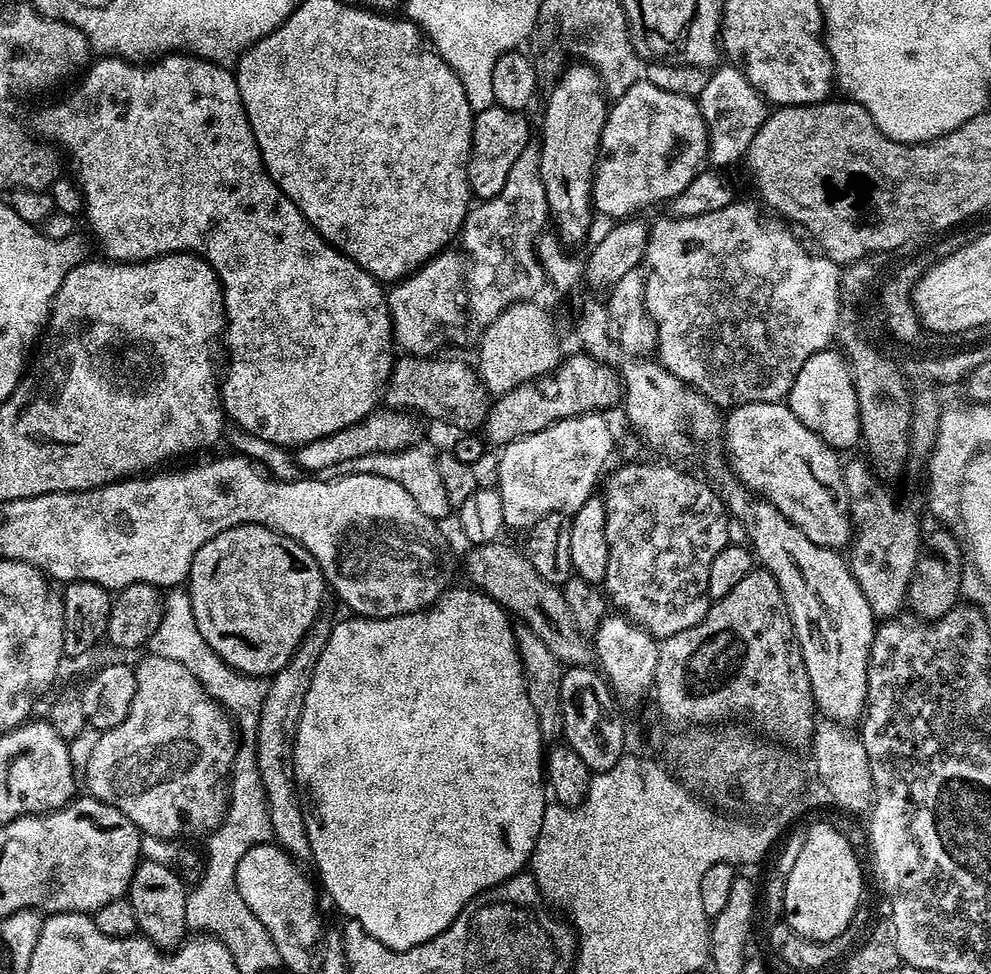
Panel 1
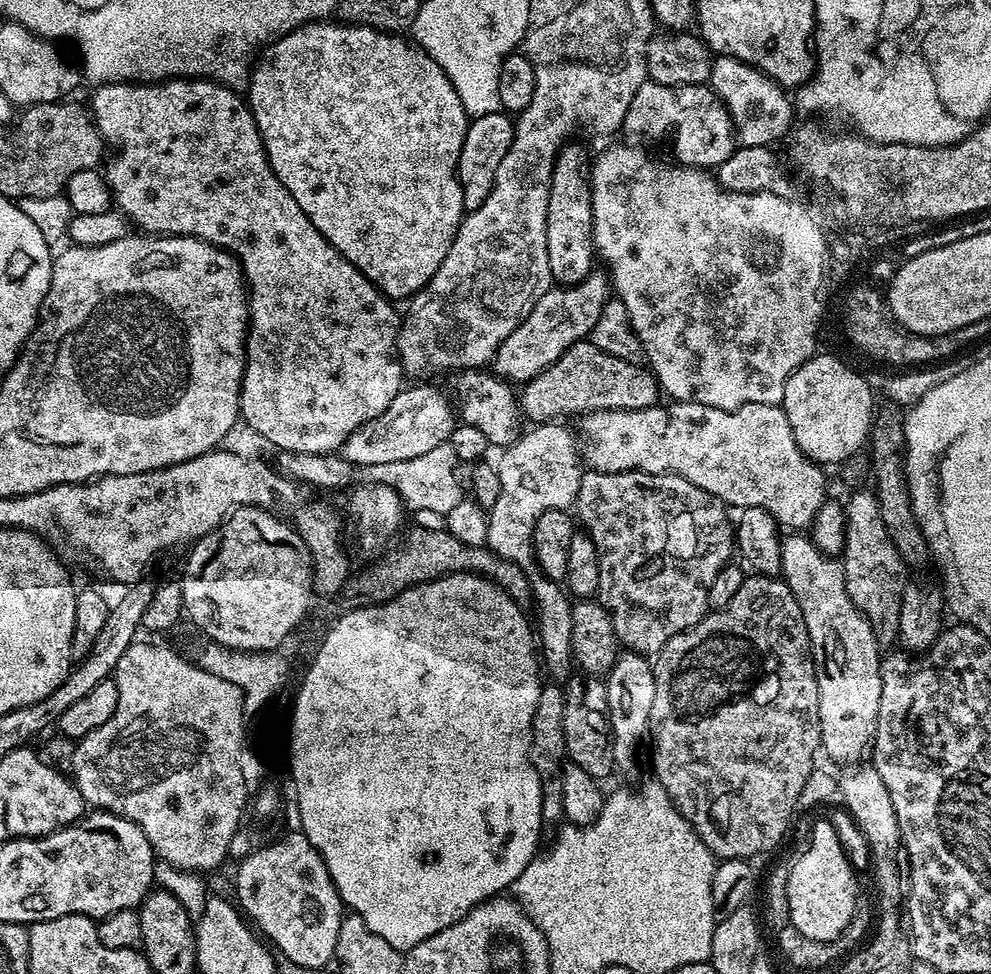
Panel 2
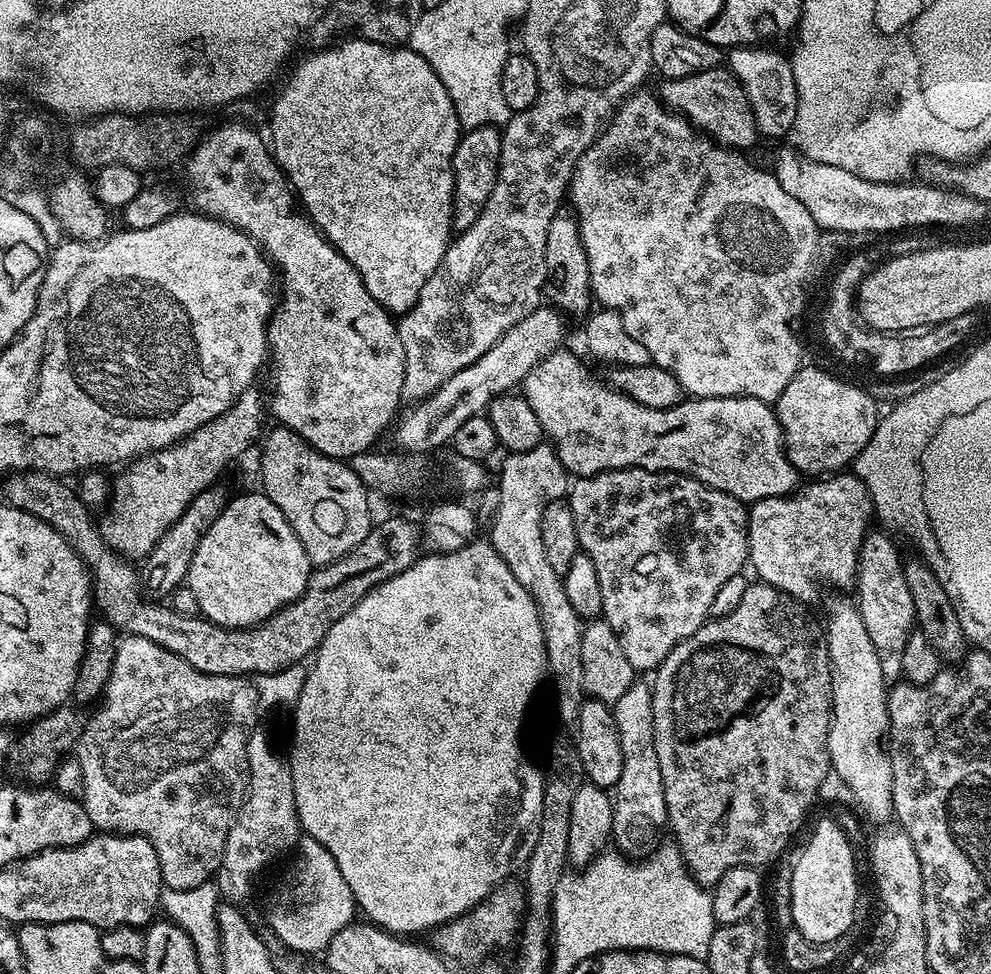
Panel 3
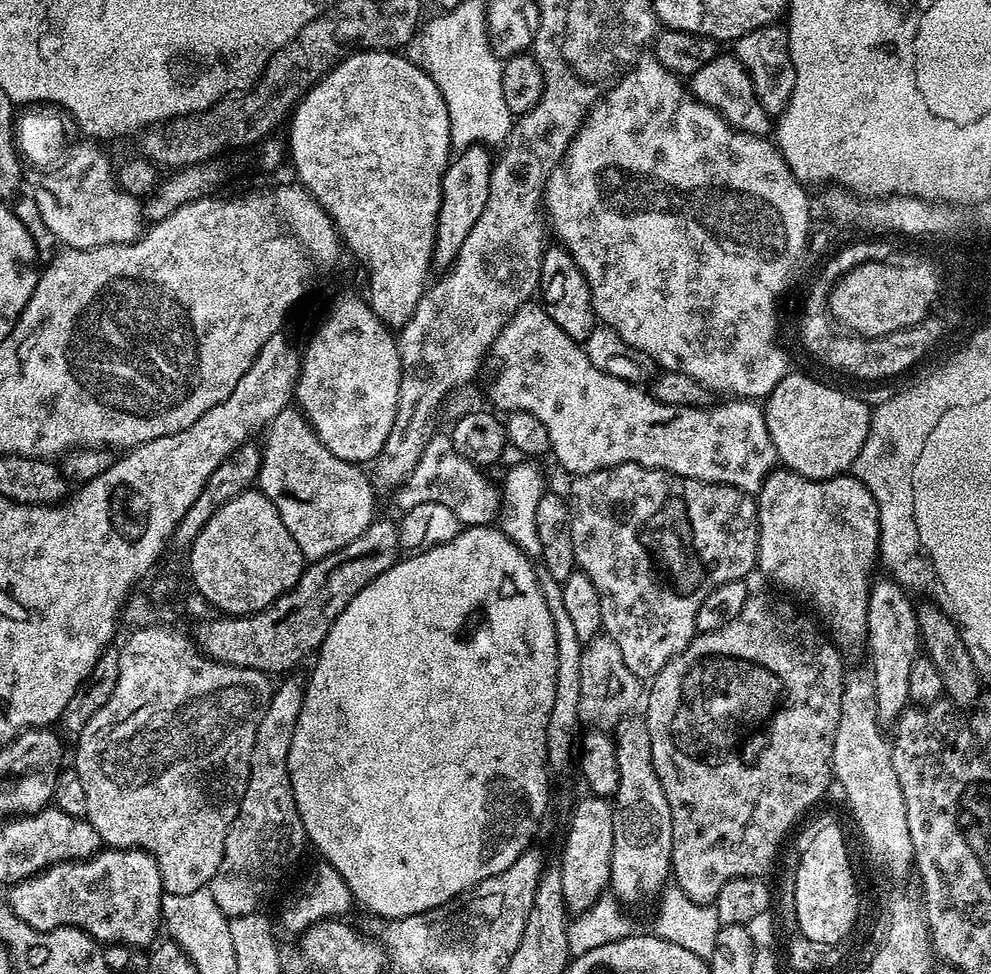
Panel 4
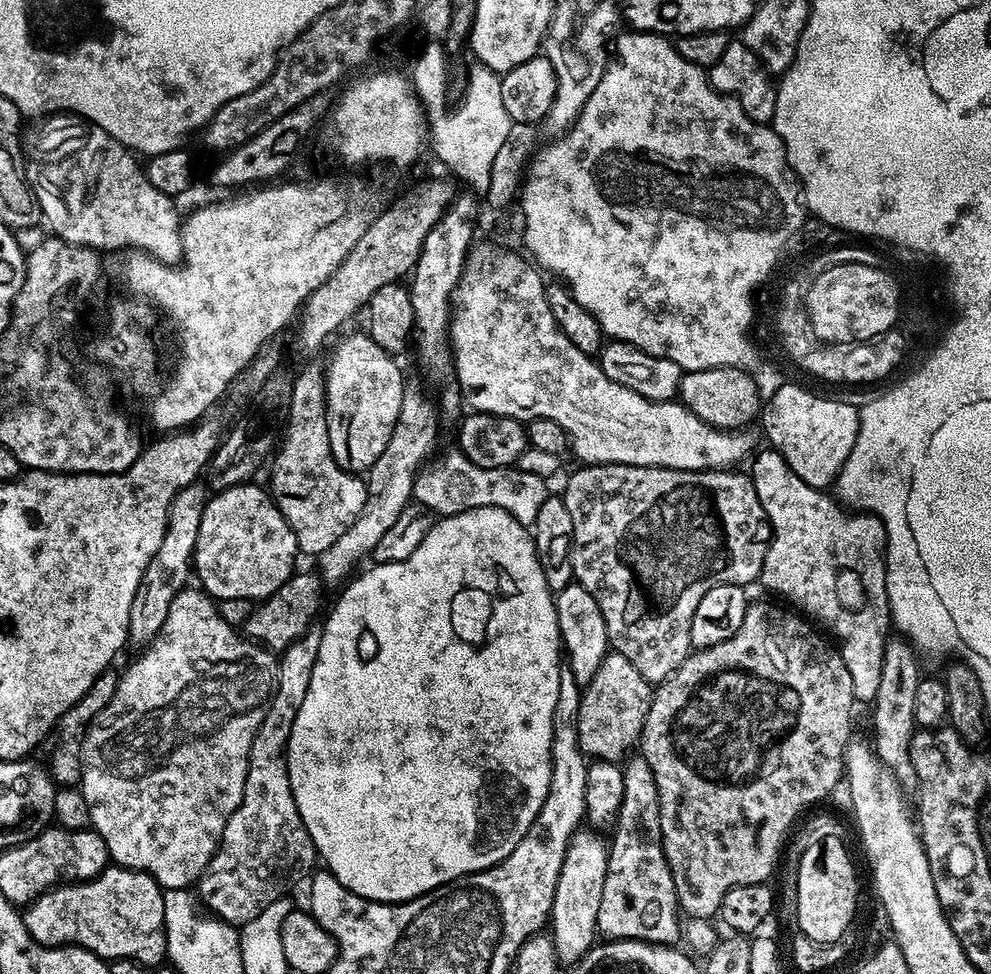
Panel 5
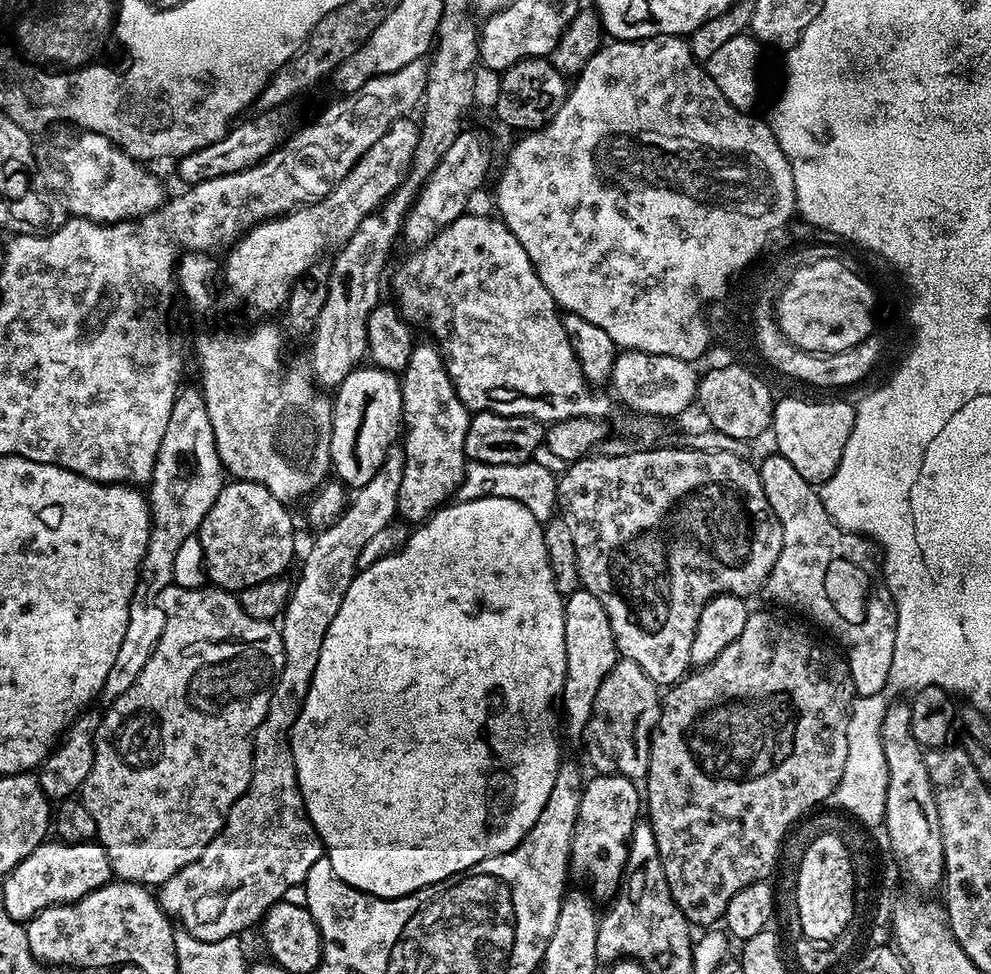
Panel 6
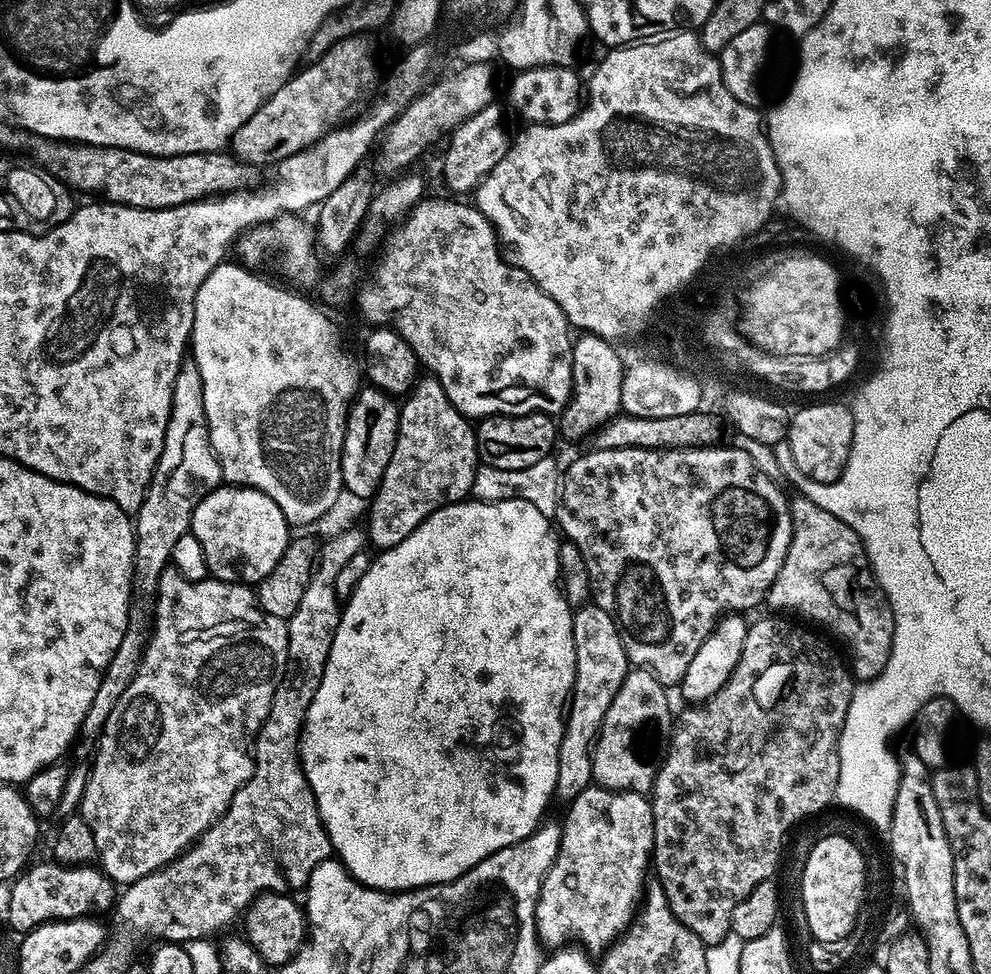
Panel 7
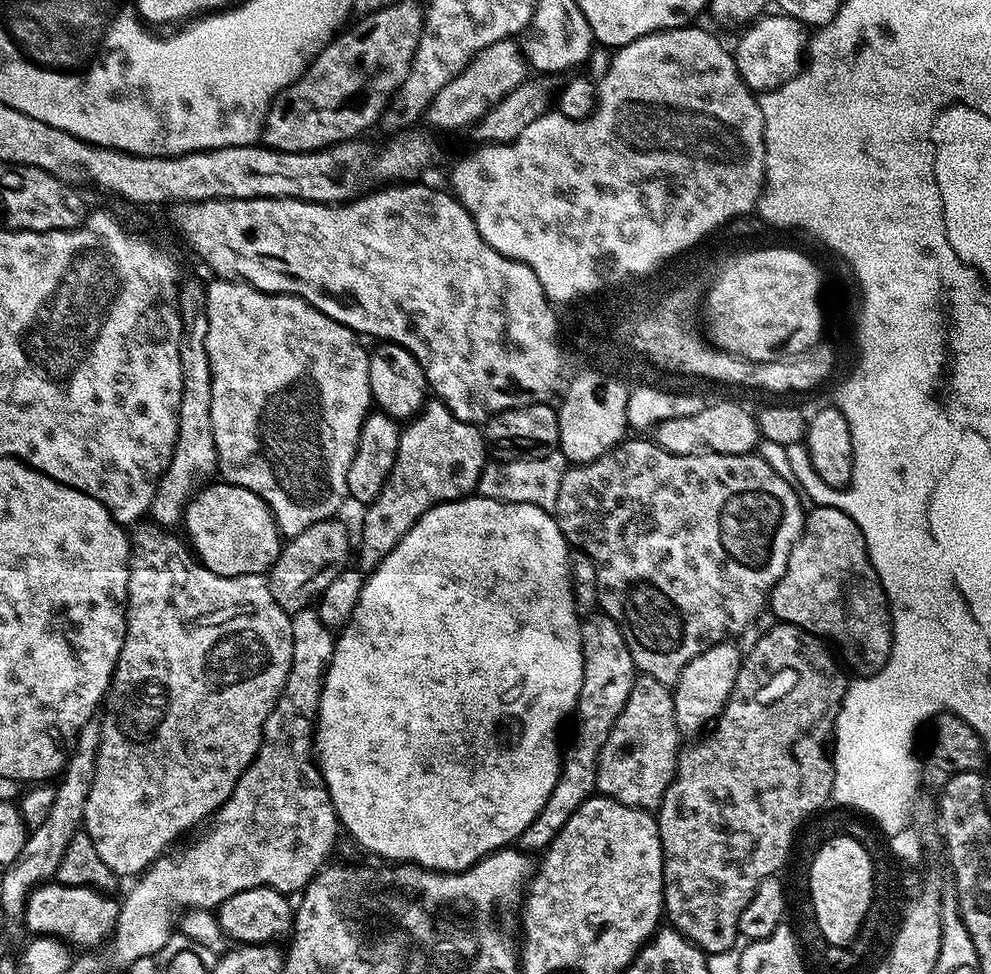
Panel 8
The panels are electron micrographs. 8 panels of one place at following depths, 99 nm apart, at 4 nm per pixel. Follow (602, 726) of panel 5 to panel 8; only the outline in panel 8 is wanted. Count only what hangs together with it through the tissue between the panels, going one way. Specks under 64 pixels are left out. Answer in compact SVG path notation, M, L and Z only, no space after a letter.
M637 675L632 681L626 706L610 730L596 768L597 791L623 805L651 812L659 809L664 789L678 767L676 739L681 739L681 736L676 726L672 688L649 676Z

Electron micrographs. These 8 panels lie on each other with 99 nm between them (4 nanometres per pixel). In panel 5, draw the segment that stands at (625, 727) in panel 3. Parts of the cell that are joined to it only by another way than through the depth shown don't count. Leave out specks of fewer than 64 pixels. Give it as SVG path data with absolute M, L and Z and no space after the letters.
M639 754L629 755L622 767L622 806L611 829L606 886L602 886L596 931L608 940L645 940L647 944L672 946L676 939L681 939L682 916L662 847L662 818L654 770Z

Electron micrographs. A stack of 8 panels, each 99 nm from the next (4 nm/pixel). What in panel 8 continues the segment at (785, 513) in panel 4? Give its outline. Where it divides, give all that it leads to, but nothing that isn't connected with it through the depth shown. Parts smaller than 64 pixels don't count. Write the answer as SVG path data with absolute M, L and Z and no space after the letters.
M816 506L805 515L804 533L790 554L782 578L770 593L770 612L771 608L777 621L797 624L799 628L828 642L839 640L846 650L847 667L852 667L857 675L872 676L888 661L892 649L892 609L888 607L888 595L882 590L878 574L868 561L862 530L858 530L854 518L842 510L831 506Z

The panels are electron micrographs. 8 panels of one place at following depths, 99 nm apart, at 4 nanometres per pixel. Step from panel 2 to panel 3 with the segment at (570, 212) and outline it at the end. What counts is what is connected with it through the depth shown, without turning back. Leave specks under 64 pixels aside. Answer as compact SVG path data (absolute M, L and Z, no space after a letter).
M564 210L557 211L546 234L545 278L542 296L551 307L565 317L580 315L583 317L593 307L591 304L594 304L590 266L586 258L584 243L580 237L580 223L576 221L575 215L565 212Z

